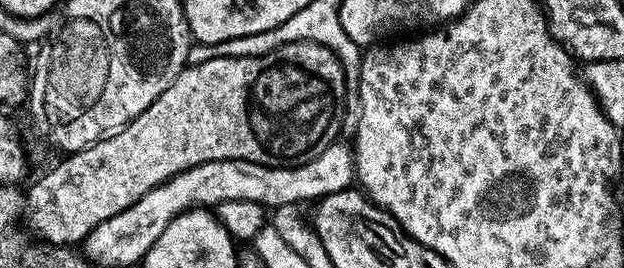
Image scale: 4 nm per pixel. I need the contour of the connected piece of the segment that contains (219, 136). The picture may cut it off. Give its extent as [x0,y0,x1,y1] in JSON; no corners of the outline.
[24,42,347,246]

